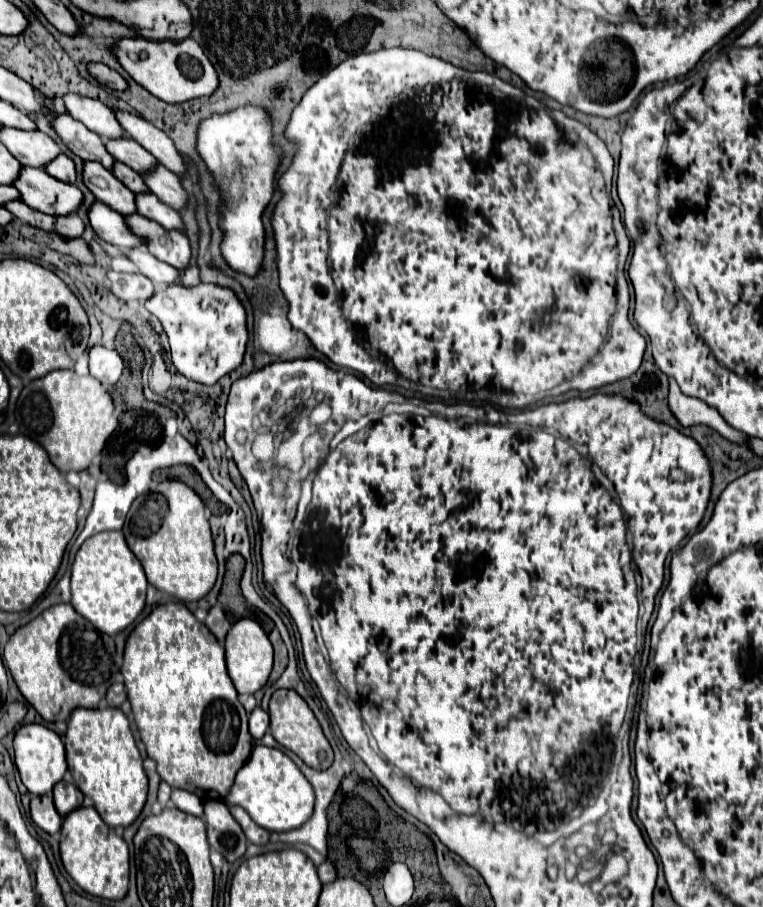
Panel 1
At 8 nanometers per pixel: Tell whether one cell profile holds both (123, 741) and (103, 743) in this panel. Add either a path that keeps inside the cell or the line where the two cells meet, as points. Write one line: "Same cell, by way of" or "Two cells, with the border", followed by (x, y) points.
Same cell, by way of (104, 745)

